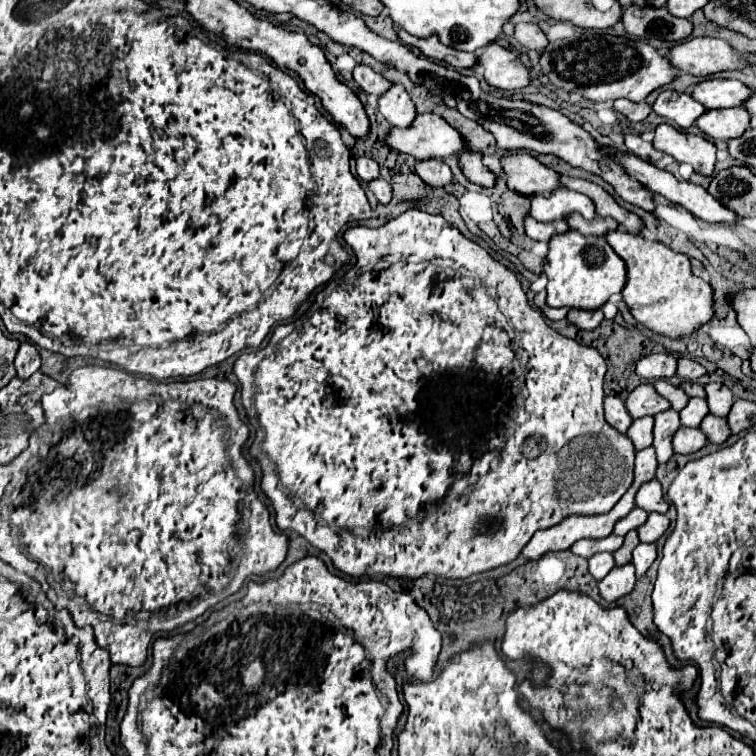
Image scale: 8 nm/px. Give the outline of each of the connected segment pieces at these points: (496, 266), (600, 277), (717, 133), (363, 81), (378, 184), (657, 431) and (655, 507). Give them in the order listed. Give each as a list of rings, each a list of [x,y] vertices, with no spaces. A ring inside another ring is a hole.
[[[409,208],[407,212],[403,212],[401,216],[389,220],[387,224],[379,226],[379,228],[365,228],[365,226],[355,226],[355,228],[349,228],[345,230],[343,234],[343,240],[347,246],[351,246],[353,254],[355,254],[355,264],[345,272],[343,278],[339,280],[331,280],[329,284],[325,284],[325,288],[316,295],[316,302],[314,301],[308,311],[295,319],[290,323],[285,323],[285,326],[279,326],[284,324],[278,324],[273,330],[273,336],[269,338],[267,346],[265,348],[257,348],[253,352],[245,352],[241,354],[235,364],[233,364],[233,372],[241,384],[241,402],[246,410],[246,418],[250,424],[255,426],[256,433],[255,439],[249,448],[250,456],[256,460],[263,471],[261,476],[261,490],[265,492],[265,496],[271,500],[273,508],[275,508],[275,522],[277,522],[277,528],[279,530],[295,530],[299,536],[303,536],[311,546],[315,546],[317,550],[323,550],[335,564],[337,570],[345,572],[351,576],[351,572],[355,572],[355,578],[359,576],[389,576],[389,578],[421,578],[421,576],[427,576],[427,574],[435,574],[435,576],[441,576],[441,578],[467,578],[471,574],[477,574],[477,572],[485,572],[485,570],[493,570],[493,568],[499,568],[499,566],[505,566],[509,562],[513,562],[521,548],[531,540],[531,536],[537,532],[537,530],[543,530],[543,528],[549,528],[549,526],[555,526],[559,524],[561,520],[565,520],[567,516],[593,516],[593,514],[605,514],[609,512],[617,500],[627,492],[627,488],[631,486],[633,482],[633,458],[635,458],[635,448],[633,448],[633,442],[617,432],[615,428],[611,428],[605,418],[603,418],[603,378],[605,378],[605,362],[603,362],[603,356],[593,348],[593,346],[585,346],[577,340],[571,340],[571,338],[565,338],[561,334],[557,334],[555,330],[551,330],[547,324],[545,324],[545,318],[543,314],[529,306],[527,302],[527,296],[525,292],[521,290],[521,282],[517,280],[517,276],[507,268],[503,266],[501,262],[493,260],[485,248],[481,248],[477,242],[465,238],[453,224],[449,224],[443,216],[433,216],[433,214],[427,214],[427,212],[421,212],[419,208]],[[517,408],[517,422],[489,422],[491,416],[495,416],[497,412],[501,412],[501,420],[505,420],[505,414],[509,412],[515,412]],[[529,436],[539,436],[539,438],[545,438],[547,442],[547,448],[537,456],[537,458],[525,458],[523,452],[521,452],[521,446],[523,442],[529,438]]]
[[[575,230],[555,234],[549,242],[549,254],[545,258],[543,272],[547,274],[547,304],[553,308],[577,308],[577,310],[599,310],[611,298],[623,290],[627,282],[627,270],[615,250],[599,236],[581,236]]]
[[[717,108],[703,112],[695,124],[707,136],[727,140],[741,136],[749,128],[749,118],[751,116],[745,112],[745,108]]]
[[[355,66],[353,78],[355,78],[355,82],[359,84],[361,90],[365,90],[369,94],[375,94],[375,96],[381,96],[383,92],[387,92],[393,86],[387,78],[373,72],[369,66]]]
[[[371,180],[371,182],[367,182],[367,186],[369,186],[369,190],[375,194],[375,198],[381,202],[381,204],[389,204],[389,200],[391,200],[391,186],[385,182],[385,180]]]
[[[667,410],[667,412],[659,412],[659,416],[653,416],[655,418],[655,428],[653,428],[653,448],[655,448],[655,454],[657,454],[657,462],[659,464],[665,464],[671,454],[673,454],[673,448],[671,448],[671,436],[675,434],[675,430],[679,430],[679,412],[675,410]]]
[[[649,480],[639,488],[639,492],[635,496],[635,504],[639,508],[643,508],[645,512],[665,514],[669,510],[669,504],[667,504],[663,490],[661,490],[661,484],[657,480]]]

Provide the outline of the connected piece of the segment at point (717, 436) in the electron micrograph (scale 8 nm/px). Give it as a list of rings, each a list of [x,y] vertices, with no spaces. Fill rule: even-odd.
[[[713,414],[703,418],[703,424],[699,426],[699,430],[703,430],[707,440],[713,442],[713,444],[721,444],[721,442],[725,442],[731,436],[727,420],[719,418],[719,416],[713,416]]]

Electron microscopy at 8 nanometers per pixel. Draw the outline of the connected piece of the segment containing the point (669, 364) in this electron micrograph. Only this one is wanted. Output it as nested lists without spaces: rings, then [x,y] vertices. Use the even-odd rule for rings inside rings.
[[[649,354],[649,356],[643,356],[639,362],[637,362],[637,376],[641,378],[647,378],[647,380],[657,380],[657,378],[671,378],[675,376],[675,364],[677,364],[677,358],[673,354]]]

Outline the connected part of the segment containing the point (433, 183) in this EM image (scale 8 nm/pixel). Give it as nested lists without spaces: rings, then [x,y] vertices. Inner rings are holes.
[[[423,160],[423,162],[417,162],[415,172],[431,188],[445,188],[445,186],[453,184],[451,168],[445,162],[441,162],[441,160]]]

